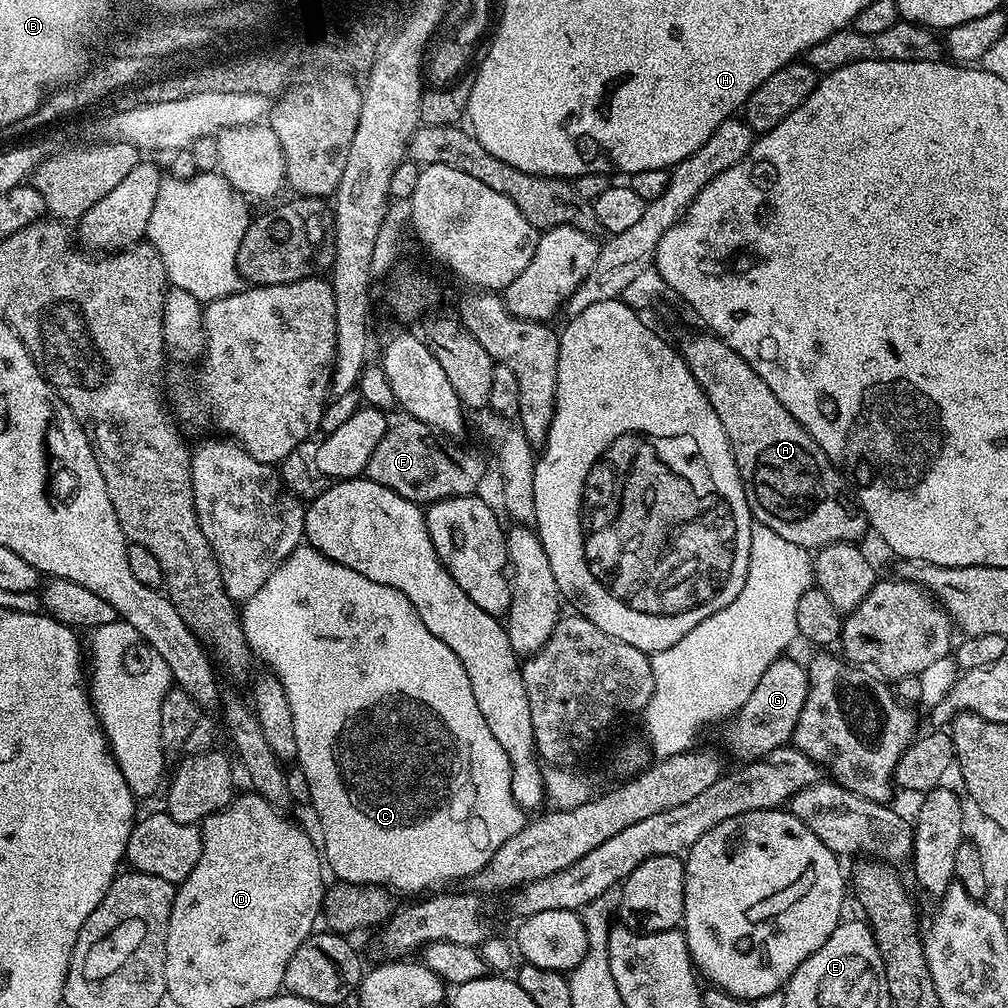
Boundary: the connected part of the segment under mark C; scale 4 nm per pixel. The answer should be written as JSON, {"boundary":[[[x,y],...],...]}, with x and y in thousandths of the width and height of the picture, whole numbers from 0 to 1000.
{"boundary":[[[299,542],[270,566],[254,589],[241,596],[237,613],[251,652],[257,658],[259,655],[267,659],[269,670],[274,671],[282,682],[288,708],[292,710],[292,732],[296,736],[294,754],[308,776],[308,802],[313,805],[317,825],[321,828],[319,849],[334,874],[375,877],[393,886],[417,885],[443,873],[456,873],[459,869],[460,872],[466,871],[488,854],[498,835],[510,831],[510,827],[520,821],[521,803],[510,796],[508,787],[508,757],[506,752],[502,752],[502,744],[494,740],[494,732],[486,728],[486,720],[482,720],[482,712],[478,712],[474,696],[470,696],[470,685],[466,685],[466,673],[462,673],[458,657],[454,657],[450,645],[446,645],[438,633],[431,633],[431,629],[423,625],[423,617],[415,613],[403,589],[387,581],[379,581],[379,577],[371,577],[371,573],[363,573],[363,569],[347,565],[347,562],[323,555],[314,544]]]}

